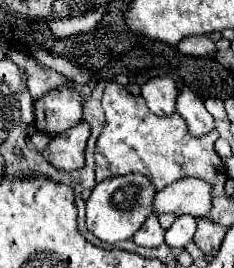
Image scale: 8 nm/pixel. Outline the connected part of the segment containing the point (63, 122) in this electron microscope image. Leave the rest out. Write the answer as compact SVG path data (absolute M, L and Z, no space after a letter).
M66 86L50 90L42 98L38 98L34 106L34 126L38 132L54 136L62 134L62 130L68 130L68 126L76 126L78 122L82 122L82 94Z

